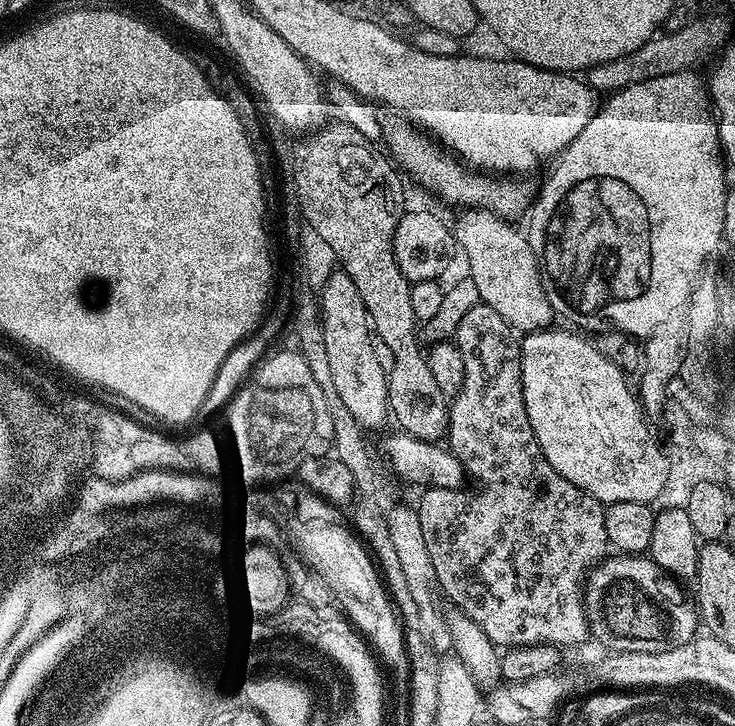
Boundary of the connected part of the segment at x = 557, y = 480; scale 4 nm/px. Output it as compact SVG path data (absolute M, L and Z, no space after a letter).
M478 303L472 310L467 311L466 316L454 333L454 342L462 350L462 363L466 365L466 378L462 382L462 390L458 390L456 396L451 397L448 404L448 431L446 433L447 447L458 458L465 473L476 479L476 492L461 490L458 488L429 488L423 493L418 511L421 520L422 537L426 551L429 554L430 572L436 575L440 588L453 600L455 607L464 612L466 618L472 619L481 627L482 633L497 649L507 650L518 647L534 647L536 644L552 645L556 649L566 650L571 644L580 644L584 639L589 639L588 614L584 610L584 585L586 577L601 560L609 555L610 545L606 534L606 518L604 517L605 505L594 499L586 490L574 486L562 474L550 466L550 462L542 454L538 442L534 438L534 430L530 426L530 418L526 414L526 402L524 391L520 381L520 346L518 336L505 318L492 310L490 306Z

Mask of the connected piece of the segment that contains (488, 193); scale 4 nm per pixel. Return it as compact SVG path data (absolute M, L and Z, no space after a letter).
M398 124L398 127L389 129L386 143L388 142L389 155L391 159L407 174L412 174L413 178L421 184L428 192L433 192L436 196L441 196L448 204L460 204L468 208L488 209L496 216L503 218L514 218L529 211L534 199L534 188L528 184L523 184L520 178L493 178L488 174L481 174L476 170L465 170L445 149L441 148L435 140L429 138L421 129L406 124Z

